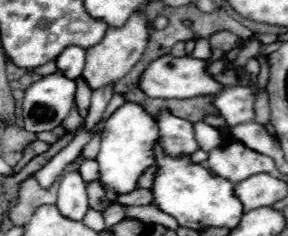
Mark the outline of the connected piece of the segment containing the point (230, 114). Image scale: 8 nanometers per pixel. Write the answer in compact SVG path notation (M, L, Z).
M234 85L224 87L220 93L216 93L212 105L216 113L226 121L226 125L234 127L254 119L254 101L256 101L254 87Z

